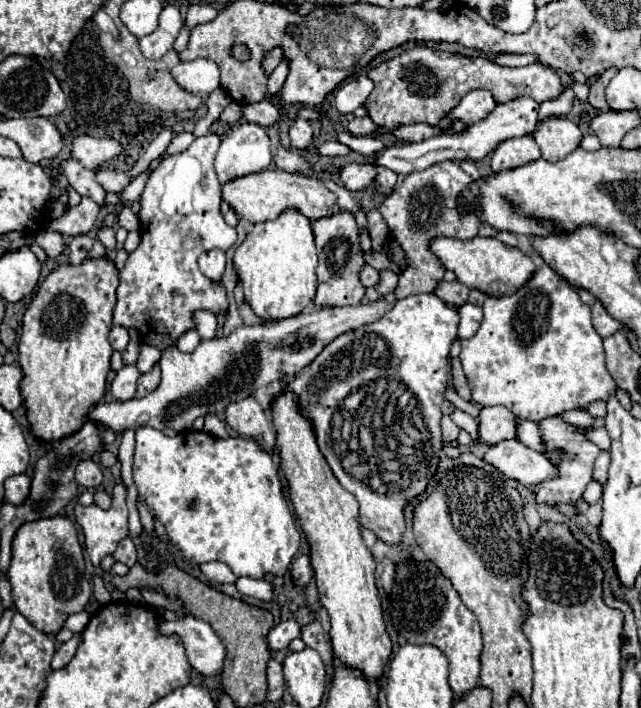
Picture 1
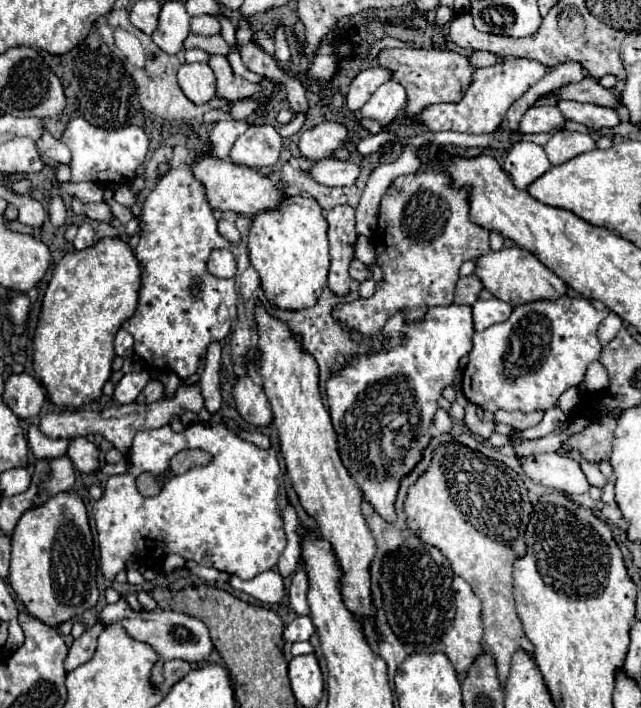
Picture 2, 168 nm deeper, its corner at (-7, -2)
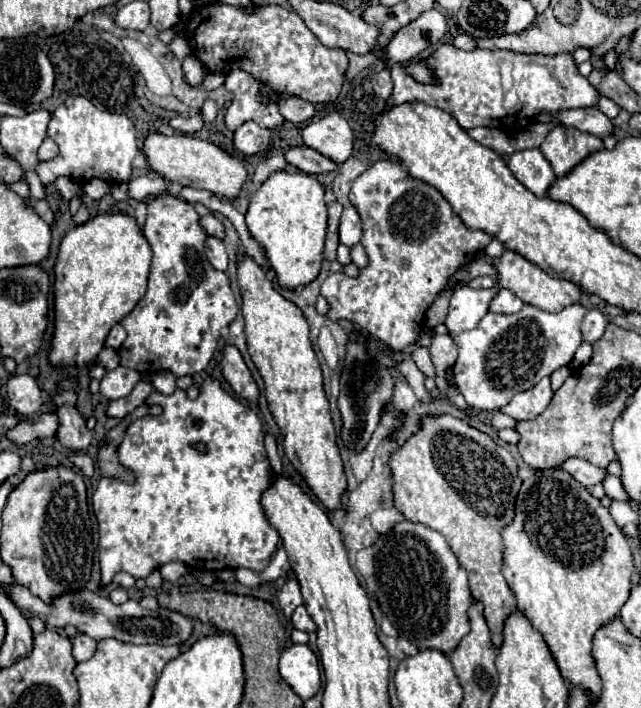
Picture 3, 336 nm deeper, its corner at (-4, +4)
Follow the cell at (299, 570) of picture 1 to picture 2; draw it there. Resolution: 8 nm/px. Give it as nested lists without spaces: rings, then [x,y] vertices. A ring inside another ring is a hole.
[[[299,570],[293,574],[293,582],[291,582],[291,588],[289,588],[289,602],[291,602],[291,608],[297,612],[297,614],[309,614],[309,604],[307,604],[307,590],[309,590],[309,580],[307,580],[307,572],[305,570]]]

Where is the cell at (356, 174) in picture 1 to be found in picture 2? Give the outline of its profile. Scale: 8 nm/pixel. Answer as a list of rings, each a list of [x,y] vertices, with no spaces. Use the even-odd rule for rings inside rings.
[[[325,158],[313,164],[311,168],[311,176],[325,186],[353,186],[359,178],[361,166],[347,160],[333,160],[333,158]]]

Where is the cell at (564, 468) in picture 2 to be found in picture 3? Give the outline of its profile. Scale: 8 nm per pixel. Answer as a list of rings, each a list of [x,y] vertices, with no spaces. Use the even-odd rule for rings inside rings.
[[[568,458],[564,464],[562,464],[562,470],[570,472],[582,486],[586,488],[592,488],[594,484],[600,484],[604,478],[606,478],[606,468],[598,468],[598,466],[592,466],[588,464],[586,460],[580,460],[580,458]]]

